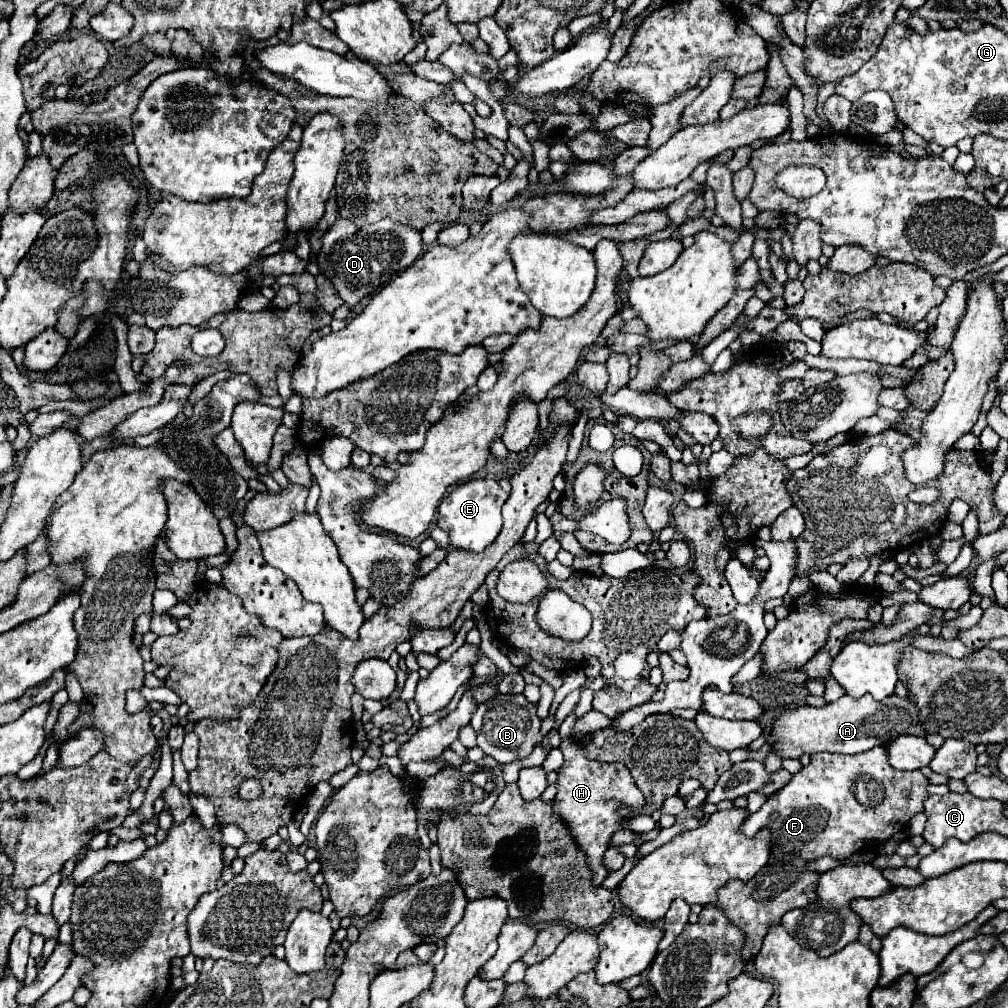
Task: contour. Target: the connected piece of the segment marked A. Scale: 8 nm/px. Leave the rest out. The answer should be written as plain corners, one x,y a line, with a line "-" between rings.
846,694
822,708
802,706
782,714
774,722
772,732
774,746
782,758
800,758
802,754
814,752
860,754
878,744
890,744
904,734
926,736
926,730
918,724
918,708
914,706
914,700
910,696
898,698
896,694
880,702
876,702
870,694
864,694
862,698
852,698

